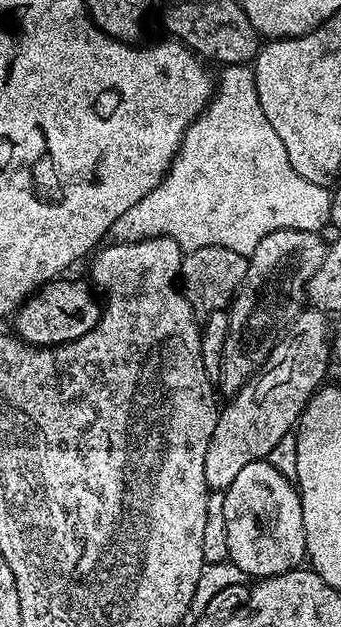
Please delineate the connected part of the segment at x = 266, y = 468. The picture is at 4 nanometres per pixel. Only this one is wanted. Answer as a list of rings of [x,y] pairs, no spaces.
[[[267,459],[248,465],[223,493],[227,556],[248,578],[276,577],[304,564],[305,523],[299,490]]]

